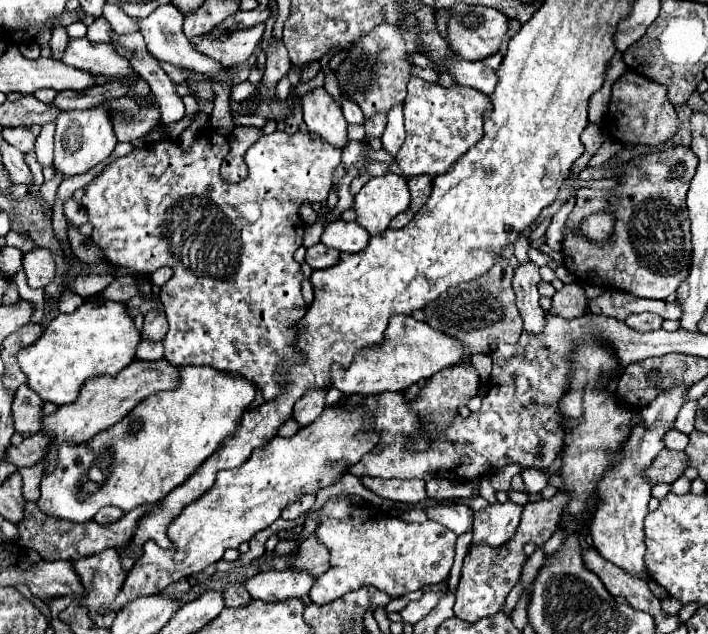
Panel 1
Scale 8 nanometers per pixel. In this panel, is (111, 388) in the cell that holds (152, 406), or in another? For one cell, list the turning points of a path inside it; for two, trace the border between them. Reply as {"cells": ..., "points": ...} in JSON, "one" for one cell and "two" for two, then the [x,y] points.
{"cells":"two","points":[[91,439],[97,433],[110,429],[113,425],[119,423],[143,399],[155,393],[173,390],[177,387],[178,368]]}

